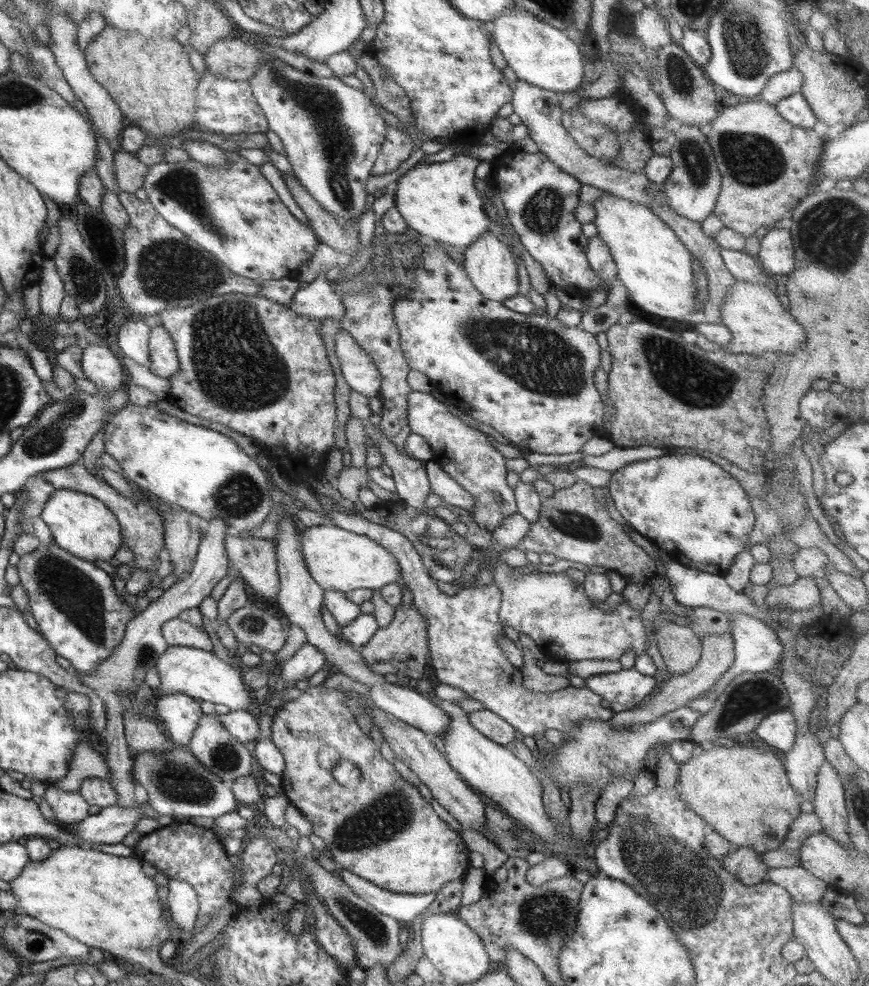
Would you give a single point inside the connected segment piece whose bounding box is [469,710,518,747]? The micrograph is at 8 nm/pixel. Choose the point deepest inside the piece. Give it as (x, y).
(488, 723)

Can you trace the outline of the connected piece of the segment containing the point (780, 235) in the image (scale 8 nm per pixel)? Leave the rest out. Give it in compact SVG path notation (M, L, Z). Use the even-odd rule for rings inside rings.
M769 228L760 245L756 257L764 270L781 279L794 270L794 244L790 230Z

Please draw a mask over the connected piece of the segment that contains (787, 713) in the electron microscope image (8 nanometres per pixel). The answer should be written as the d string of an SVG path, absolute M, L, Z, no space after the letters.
M789 709L780 710L764 717L754 733L771 748L782 750L787 754L794 746L798 735L796 720Z

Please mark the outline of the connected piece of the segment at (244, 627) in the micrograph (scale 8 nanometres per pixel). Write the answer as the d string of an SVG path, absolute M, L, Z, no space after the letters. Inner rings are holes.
M250 602L226 618L236 641L258 652L278 652L287 640L287 623L281 615L266 612L264 605Z

